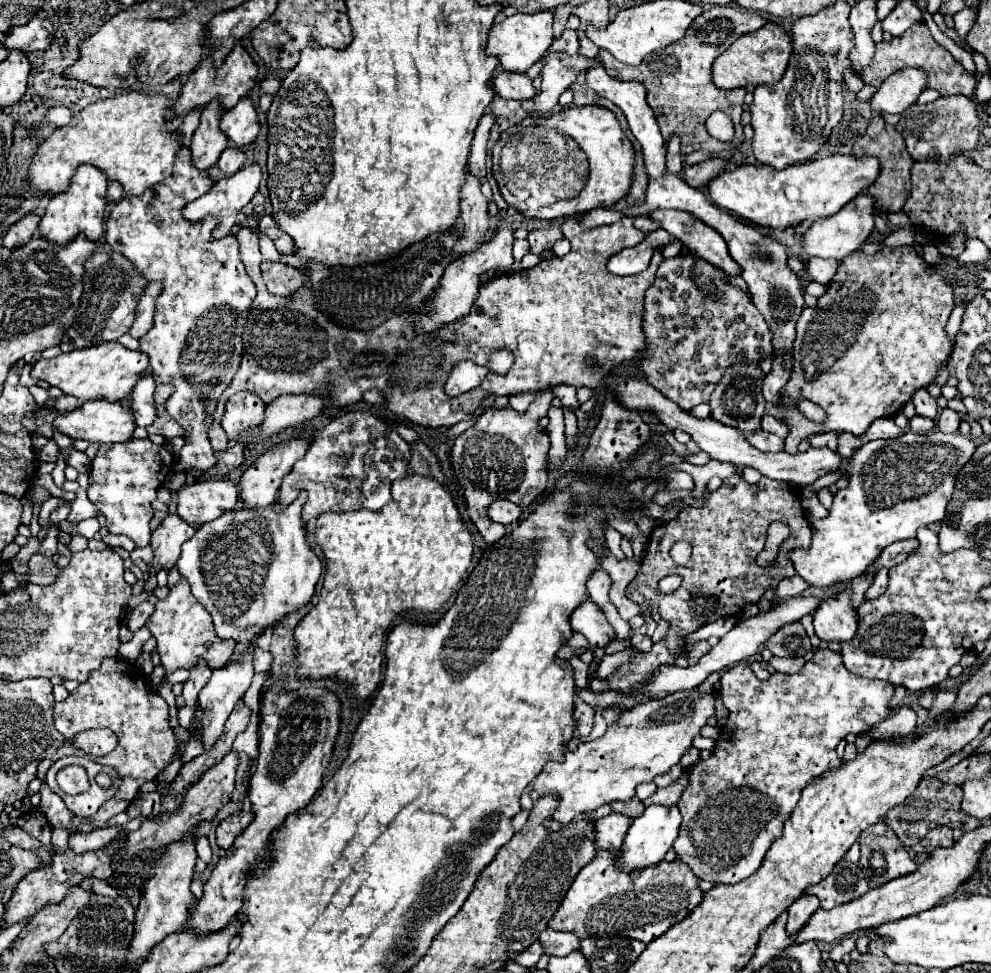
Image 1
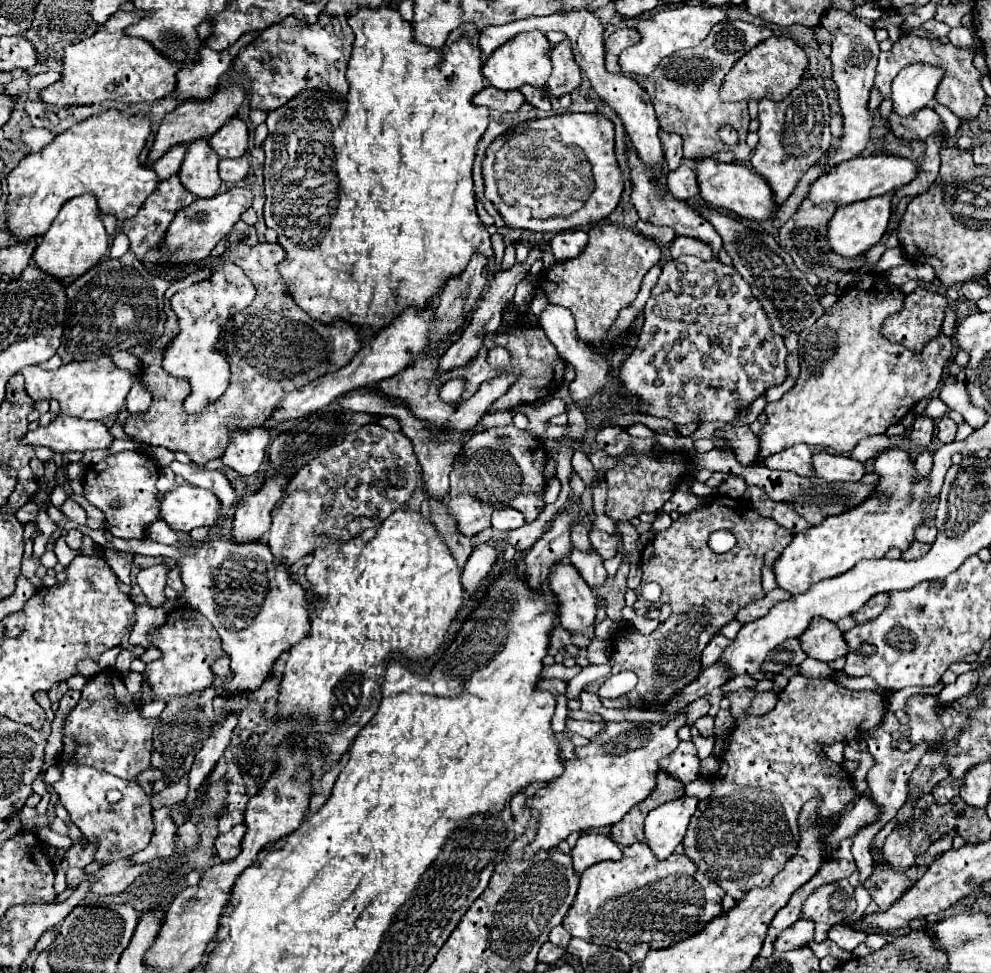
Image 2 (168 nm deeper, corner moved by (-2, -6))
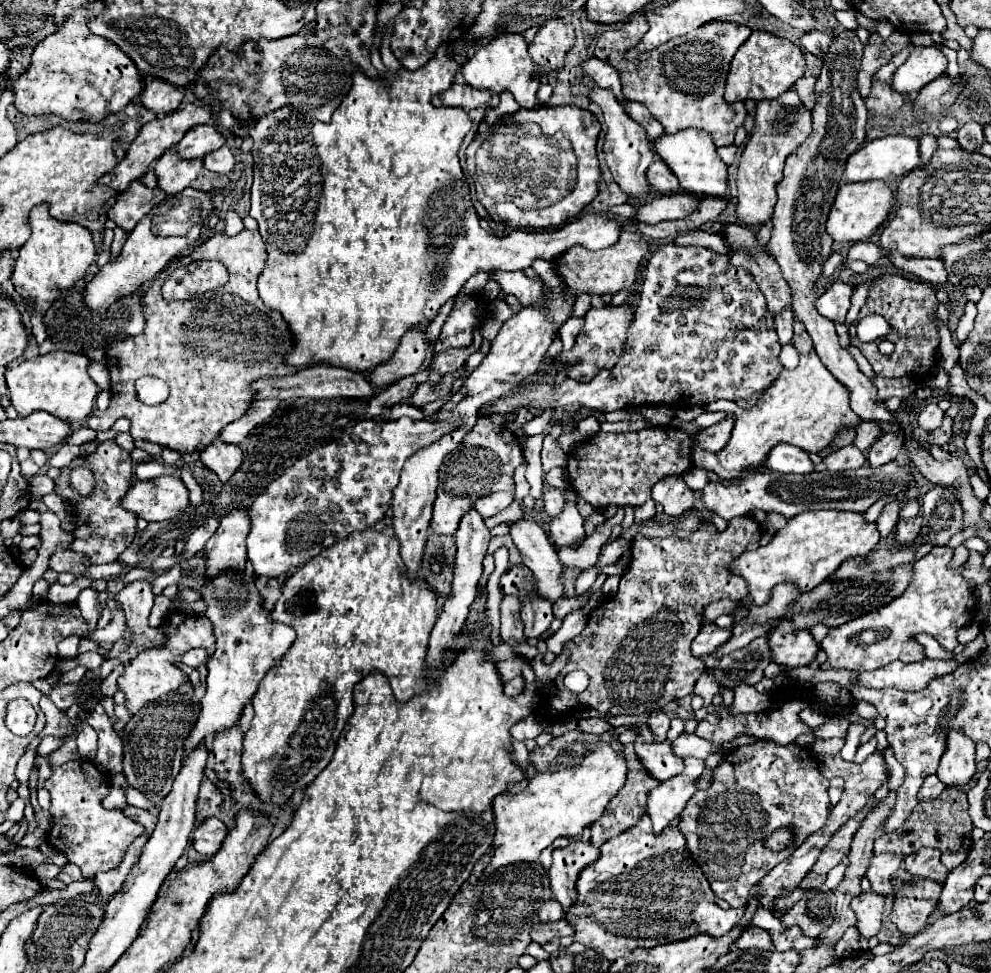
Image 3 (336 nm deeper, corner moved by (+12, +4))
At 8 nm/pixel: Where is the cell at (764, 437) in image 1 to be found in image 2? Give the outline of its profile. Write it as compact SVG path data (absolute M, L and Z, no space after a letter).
M795 445L781 453L775 453L767 457L763 463L769 469L781 469L781 471L793 471L801 477L811 477L811 449L807 445Z

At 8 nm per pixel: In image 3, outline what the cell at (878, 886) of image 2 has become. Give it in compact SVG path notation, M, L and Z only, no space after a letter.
M873 891L863 893L851 901L851 909L857 917L857 929L861 937L869 939L879 933L883 905L885 905L885 897L877 897L873 895Z

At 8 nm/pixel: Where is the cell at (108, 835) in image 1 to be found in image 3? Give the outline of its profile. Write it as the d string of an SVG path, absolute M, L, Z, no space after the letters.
M37 828L33 833L25 833L19 847L39 847L46 839L47 831Z

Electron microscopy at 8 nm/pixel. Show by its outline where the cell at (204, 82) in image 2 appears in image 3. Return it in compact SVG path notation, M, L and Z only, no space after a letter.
M143 77L143 79L145 81L143 81L143 91L139 95L139 101L145 109L155 113L157 117L163 117L163 115L179 109L185 89L165 85L165 81L157 81L153 77Z

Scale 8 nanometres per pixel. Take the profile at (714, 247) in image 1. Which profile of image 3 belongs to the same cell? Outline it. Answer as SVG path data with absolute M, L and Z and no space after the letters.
M595 87L589 91L589 101L597 103L603 111L605 123L607 123L607 135L605 135L605 145L603 145L603 153L605 153L605 161L613 173L613 179L619 183L619 187L633 199L637 201L647 201L649 197L653 197L653 191L649 189L645 171L647 167L653 163L653 153L651 153L651 143L647 139L647 133L641 125L637 125L619 105L619 101L615 99L615 95L609 89L601 89Z

